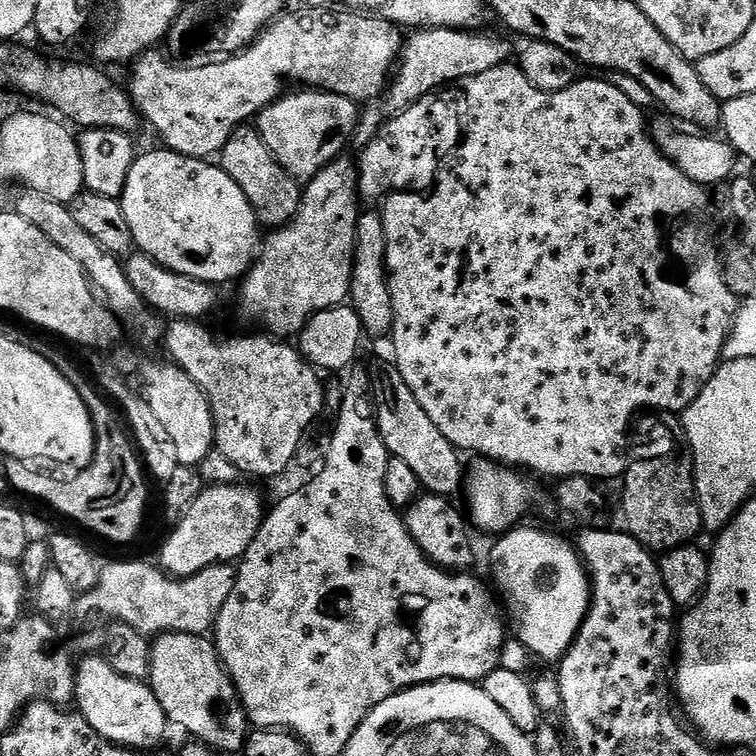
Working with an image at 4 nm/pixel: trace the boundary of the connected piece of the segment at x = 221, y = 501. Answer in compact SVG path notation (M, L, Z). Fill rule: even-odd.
M237 482L230 485L214 485L205 487L204 493L186 510L186 514L175 521L172 537L164 544L164 549L160 552L158 564L169 576L183 578L193 576L202 570L206 570L215 564L232 564L239 561L244 555L244 551L254 542L254 538L260 529L260 523L264 521L266 515L266 504L260 501L260 496L252 488L243 488L243 483Z

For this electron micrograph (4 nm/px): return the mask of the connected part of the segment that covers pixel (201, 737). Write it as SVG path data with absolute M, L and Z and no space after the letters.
M163 632L151 645L150 687L169 721L189 732L193 741L213 748L217 754L243 753L250 735L248 715L231 676L220 661L215 643L207 635Z

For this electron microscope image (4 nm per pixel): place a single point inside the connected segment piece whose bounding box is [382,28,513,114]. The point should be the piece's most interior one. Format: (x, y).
(432, 57)

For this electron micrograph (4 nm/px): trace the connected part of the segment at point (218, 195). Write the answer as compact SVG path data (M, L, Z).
M159 150L137 155L126 180L124 193L119 201L130 225L133 245L143 255L157 260L163 268L174 270L186 278L200 280L203 284L223 286L231 280L239 281L248 275L262 248L262 225L250 206L246 194L226 174L224 169L207 159L196 160L177 152Z

